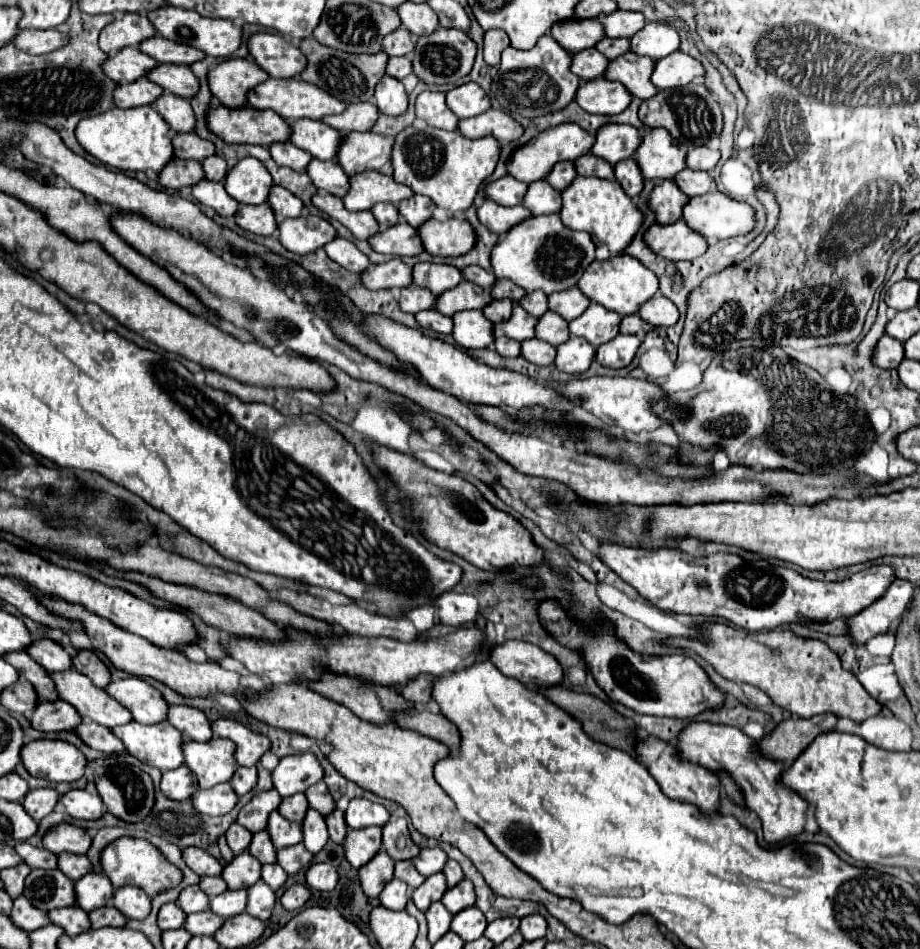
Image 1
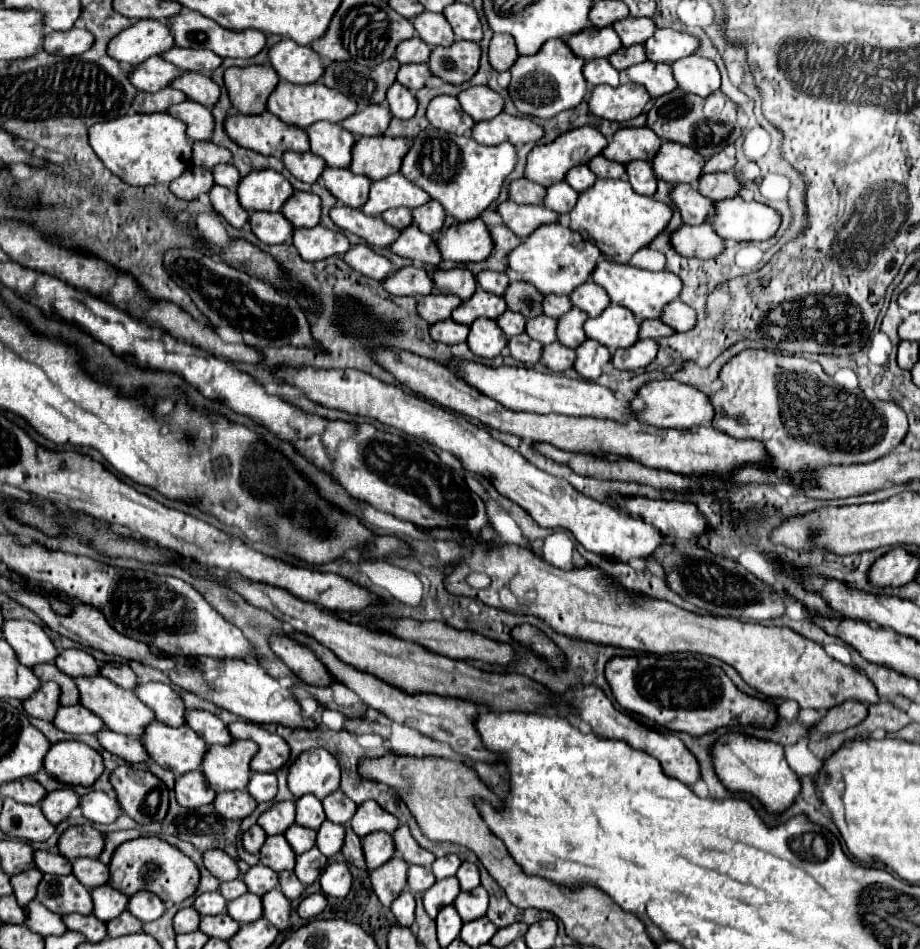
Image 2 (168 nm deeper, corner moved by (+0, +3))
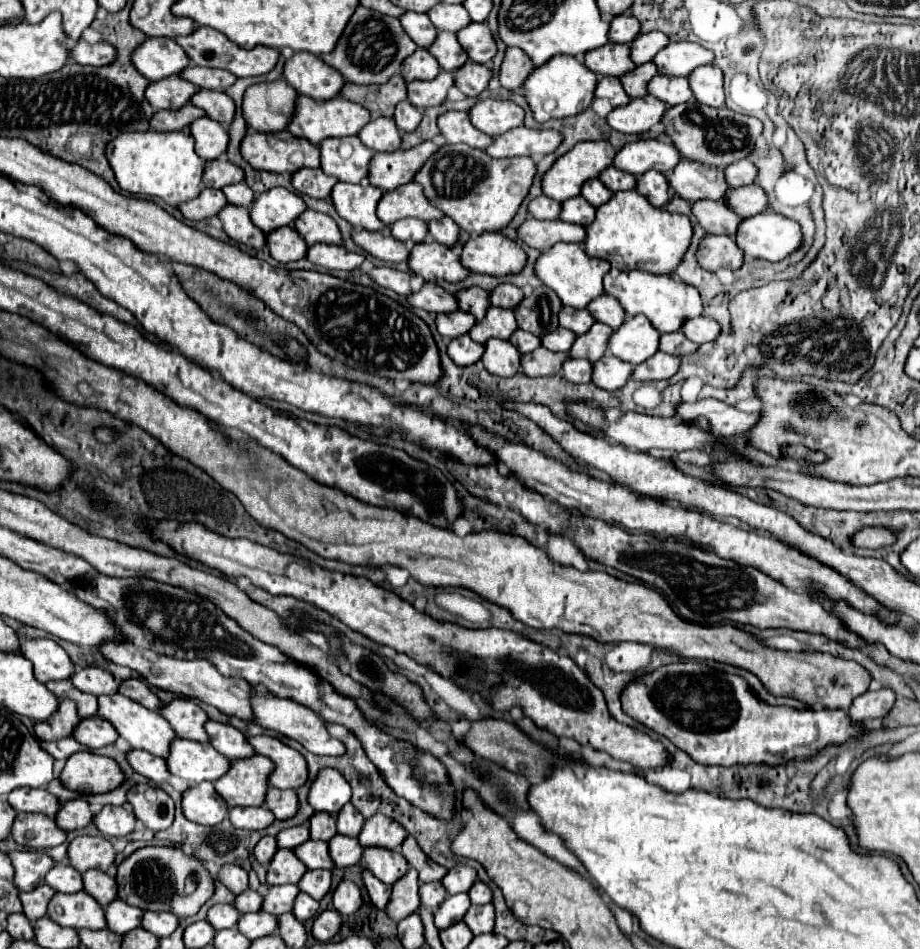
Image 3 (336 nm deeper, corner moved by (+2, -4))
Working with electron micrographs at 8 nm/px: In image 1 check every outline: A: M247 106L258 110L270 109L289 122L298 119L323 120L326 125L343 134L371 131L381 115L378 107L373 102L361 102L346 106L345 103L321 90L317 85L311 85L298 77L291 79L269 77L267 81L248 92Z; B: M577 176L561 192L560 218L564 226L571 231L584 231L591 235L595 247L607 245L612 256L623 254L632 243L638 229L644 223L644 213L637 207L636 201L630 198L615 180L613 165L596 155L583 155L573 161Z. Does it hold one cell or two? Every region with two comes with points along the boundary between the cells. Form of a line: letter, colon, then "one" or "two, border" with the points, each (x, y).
A: two, border (346, 106), (342, 112), (326, 115), (323, 119)
B: two, border (577, 176), (596, 176), (614, 180)

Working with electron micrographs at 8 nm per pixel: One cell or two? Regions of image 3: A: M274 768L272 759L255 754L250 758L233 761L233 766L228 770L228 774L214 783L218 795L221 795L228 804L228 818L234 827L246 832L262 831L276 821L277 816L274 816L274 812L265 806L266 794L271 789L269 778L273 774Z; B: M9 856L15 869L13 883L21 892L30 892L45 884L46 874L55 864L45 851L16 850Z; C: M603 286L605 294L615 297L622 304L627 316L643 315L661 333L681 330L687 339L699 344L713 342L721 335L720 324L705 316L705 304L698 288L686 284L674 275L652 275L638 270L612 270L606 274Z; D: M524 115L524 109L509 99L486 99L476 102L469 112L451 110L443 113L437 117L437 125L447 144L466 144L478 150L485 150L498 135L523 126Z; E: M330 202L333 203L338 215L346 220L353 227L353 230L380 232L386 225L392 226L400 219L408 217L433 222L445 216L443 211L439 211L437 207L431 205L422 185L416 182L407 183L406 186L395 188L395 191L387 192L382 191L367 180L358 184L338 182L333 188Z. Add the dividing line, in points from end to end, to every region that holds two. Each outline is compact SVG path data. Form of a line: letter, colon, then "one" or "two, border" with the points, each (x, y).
A: two, border (264, 806), (233, 806), (229, 808)
B: one
C: two, border (704, 316), (687, 319), (681, 325), (681, 329)
D: two, border (469, 112), (470, 120), (480, 130), (493, 138)
E: two, border (384, 191), (376, 205), (375, 213), (385, 225)

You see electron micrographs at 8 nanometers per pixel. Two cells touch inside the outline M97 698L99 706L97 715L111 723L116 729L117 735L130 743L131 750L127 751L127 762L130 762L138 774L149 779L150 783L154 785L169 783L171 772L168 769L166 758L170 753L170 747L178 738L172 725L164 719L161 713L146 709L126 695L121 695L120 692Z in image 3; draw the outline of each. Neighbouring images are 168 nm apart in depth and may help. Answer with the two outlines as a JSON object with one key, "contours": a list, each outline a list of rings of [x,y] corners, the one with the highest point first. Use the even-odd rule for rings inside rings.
{"contours":[[[[120,692],[115,695],[103,695],[97,698],[99,706],[97,715],[111,723],[116,729],[117,735],[130,743],[131,749],[146,751],[152,755],[157,755],[157,757],[168,757],[170,747],[177,740],[178,734],[161,713],[146,709],[146,707],[129,699],[126,695],[121,695]]],[[[131,749],[127,751],[127,762],[138,774],[149,779],[154,785],[169,783],[171,772],[168,769],[166,758],[157,757],[146,751]]]]}

